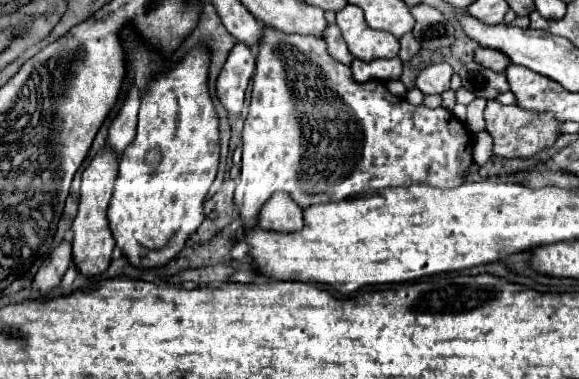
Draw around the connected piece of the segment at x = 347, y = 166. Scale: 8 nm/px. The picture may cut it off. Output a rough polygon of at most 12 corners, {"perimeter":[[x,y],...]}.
{"perimeter":[[264,27],[234,201],[466,183],[448,109]]}

